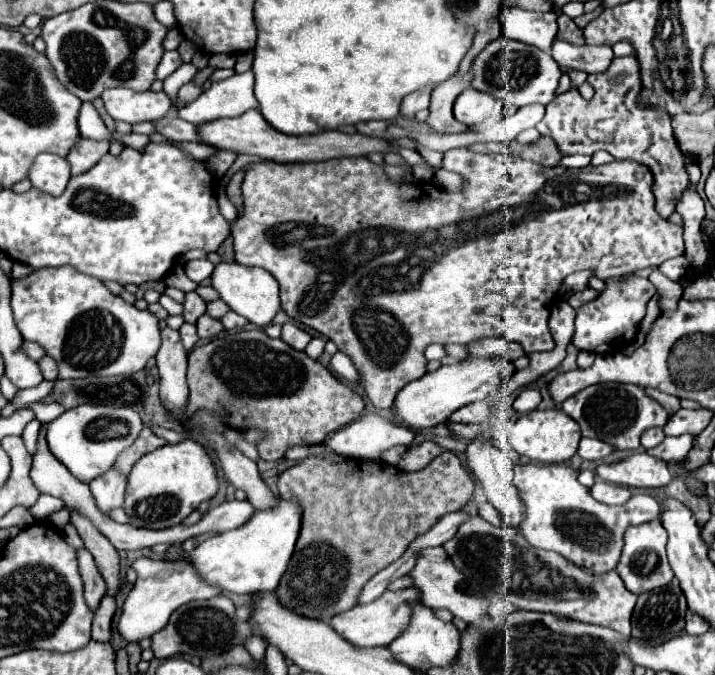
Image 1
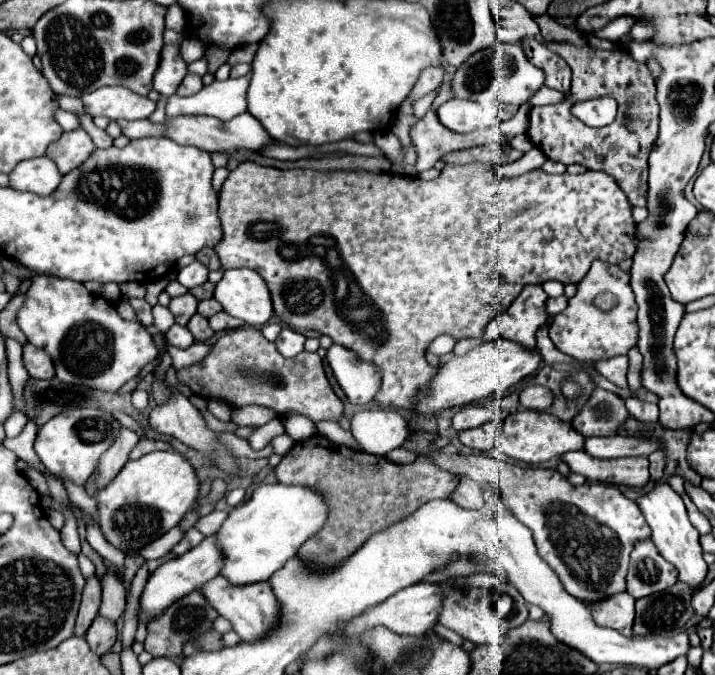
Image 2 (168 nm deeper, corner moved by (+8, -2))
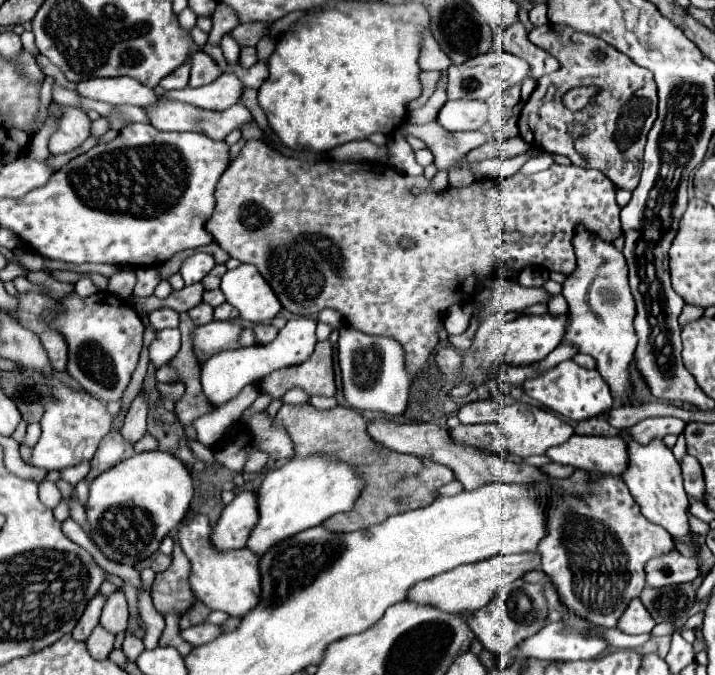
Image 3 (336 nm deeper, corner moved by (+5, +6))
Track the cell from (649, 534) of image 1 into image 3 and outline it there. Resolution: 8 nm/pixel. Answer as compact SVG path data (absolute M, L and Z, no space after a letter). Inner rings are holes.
M677 550L667 552L667 556L655 556L645 564L645 576L649 588L691 582L699 576L699 562L697 558L687 558Z

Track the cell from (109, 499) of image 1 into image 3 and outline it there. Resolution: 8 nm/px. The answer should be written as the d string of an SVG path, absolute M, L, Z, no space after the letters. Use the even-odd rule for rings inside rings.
M139 394L127 416L125 416L125 424L121 428L121 436L129 442L129 444L135 444L143 438L143 434L147 434L147 428L145 428L145 422L147 422L147 396Z

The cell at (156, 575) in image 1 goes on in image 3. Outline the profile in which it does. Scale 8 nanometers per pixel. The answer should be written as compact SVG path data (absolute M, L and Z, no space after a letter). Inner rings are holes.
M239 492L235 496L235 500L223 508L219 522L211 532L211 546L217 552L243 548L255 522L257 522L255 494L253 492Z

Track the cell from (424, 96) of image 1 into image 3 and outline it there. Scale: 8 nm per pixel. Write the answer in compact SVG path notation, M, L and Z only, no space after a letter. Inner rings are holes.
M425 32L425 36L423 36L419 66L421 66L421 70L435 70L435 72L443 72L451 66L449 56L445 52L441 52L439 44L435 44L431 32Z

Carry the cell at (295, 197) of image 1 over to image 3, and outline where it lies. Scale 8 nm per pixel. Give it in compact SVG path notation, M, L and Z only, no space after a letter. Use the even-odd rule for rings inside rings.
M249 140L243 150L239 152L239 156L229 164L229 168L223 172L217 190L215 190L215 198L217 198L217 206L213 216L207 222L207 230L213 234L215 242L231 256L237 258L239 262L249 262L255 264L259 268L259 272L263 274L263 278L269 282L269 286L273 288L273 292L277 294L281 306L297 316L311 316L311 314L319 314L323 308L333 308L337 312L343 314L343 318L347 320L347 324L355 330L361 330L365 334L371 336L387 336L387 338L395 338L403 344L407 360L405 360L405 368L413 378L425 378L427 370L431 366L429 356L431 350L437 344L437 334L439 330L443 330L443 314L451 308L451 304L463 304L474 301L474 295L477 286L491 278L493 274L499 272L501 262L505 270L517 270L517 274L529 266L543 266L549 272L561 272L565 276L569 276L575 270L575 248L571 244L577 226L585 226L589 232L595 232L601 240L607 242L615 242L623 230L619 224L619 212L621 206L615 200L617 188L615 184L603 176L603 172L599 170L587 170L587 168L579 168L579 166L559 166L553 164L551 168L537 172L537 174L515 174L509 178L497 178L497 180L475 180L469 186L449 186L447 190L433 190L431 188L431 180L425 176L407 176L397 172L395 168L391 168L389 164L379 164L375 162L337 162L337 161L324 161L317 162L315 166L311 162L299 160L299 158L287 158L283 154L279 154L277 150L269 148L265 142L259 140ZM413 184L419 184L421 194L413 196L409 192L409 188ZM401 240L413 240L413 246L401 246Z

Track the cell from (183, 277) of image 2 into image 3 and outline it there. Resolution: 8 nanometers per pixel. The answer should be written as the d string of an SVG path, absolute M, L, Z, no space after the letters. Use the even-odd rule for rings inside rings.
M197 252L193 256L189 256L183 266L181 266L181 276L185 280L185 284L195 284L195 282L201 282L203 276L207 276L215 266L215 260L213 256L209 254L203 254L203 252Z

